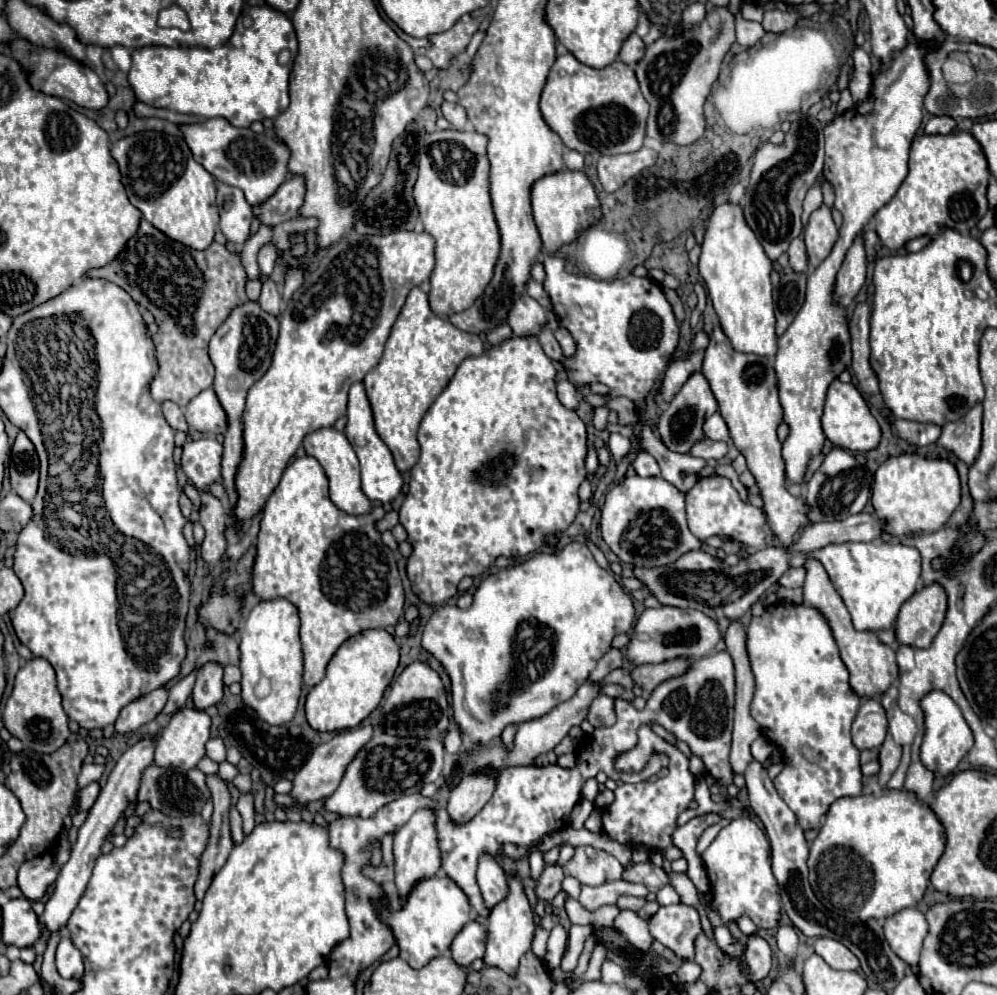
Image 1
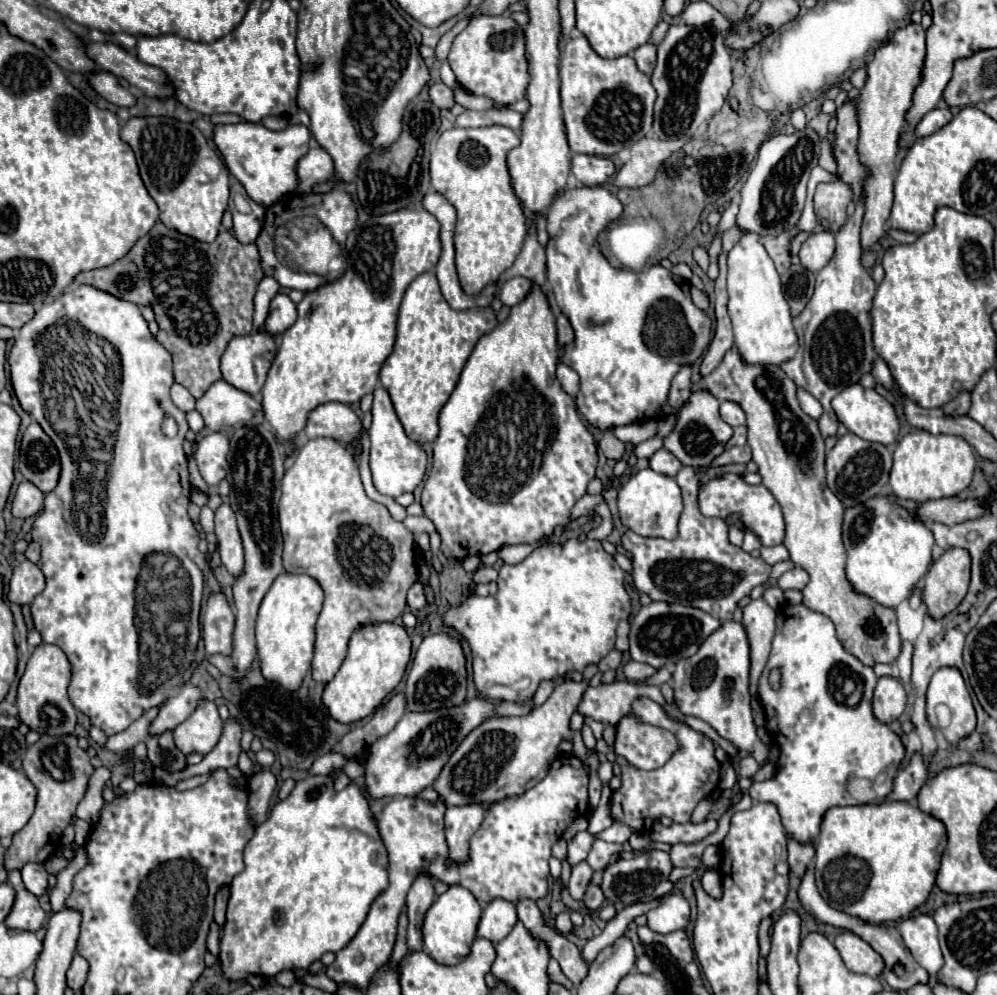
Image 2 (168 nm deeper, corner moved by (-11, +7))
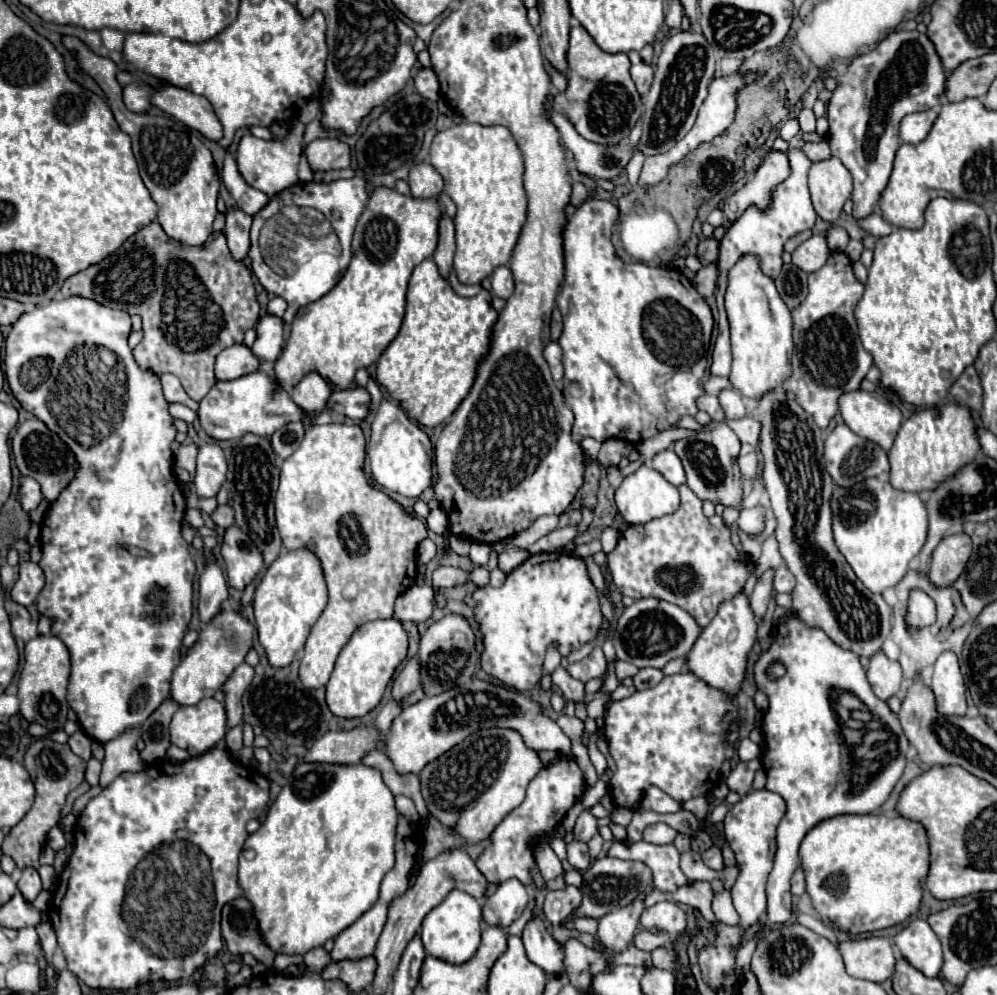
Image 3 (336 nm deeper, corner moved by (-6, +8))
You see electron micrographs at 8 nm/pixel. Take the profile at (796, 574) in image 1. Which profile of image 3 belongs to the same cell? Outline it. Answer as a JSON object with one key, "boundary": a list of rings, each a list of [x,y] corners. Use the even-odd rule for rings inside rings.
{"boundary":[[[779,566],[773,574],[773,588],[777,592],[791,592],[795,586],[795,576],[787,570],[787,566]]]}

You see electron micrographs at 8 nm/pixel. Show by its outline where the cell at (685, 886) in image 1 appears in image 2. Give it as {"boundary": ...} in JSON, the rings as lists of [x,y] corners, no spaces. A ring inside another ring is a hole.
{"boundary":[[[788,837],[788,863],[790,873],[796,877],[804,877],[804,871],[810,867],[814,859],[814,847],[812,845],[800,845],[792,837]]]}

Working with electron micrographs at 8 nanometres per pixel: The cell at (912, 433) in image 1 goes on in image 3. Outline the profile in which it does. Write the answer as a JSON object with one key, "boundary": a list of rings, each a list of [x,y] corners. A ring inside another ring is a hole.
{"boundary":[[[969,366],[959,380],[951,386],[951,398],[967,408],[971,408],[973,412],[981,410],[981,386],[979,386],[979,376],[975,372],[973,366]]]}

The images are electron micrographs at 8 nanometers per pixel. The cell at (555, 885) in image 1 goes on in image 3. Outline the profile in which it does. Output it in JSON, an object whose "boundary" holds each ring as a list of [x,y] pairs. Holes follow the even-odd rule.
{"boundary":[[[583,812],[577,818],[577,824],[573,828],[573,840],[589,842],[595,834],[597,834],[597,820],[595,820],[595,816],[591,812]]]}

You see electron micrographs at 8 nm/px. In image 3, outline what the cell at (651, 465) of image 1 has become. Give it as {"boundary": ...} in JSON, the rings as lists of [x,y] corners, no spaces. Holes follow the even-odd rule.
{"boundary":[[[663,450],[663,452],[655,454],[651,460],[651,466],[657,472],[661,472],[673,486],[681,486],[685,482],[685,472],[683,472],[681,460],[673,450]]]}

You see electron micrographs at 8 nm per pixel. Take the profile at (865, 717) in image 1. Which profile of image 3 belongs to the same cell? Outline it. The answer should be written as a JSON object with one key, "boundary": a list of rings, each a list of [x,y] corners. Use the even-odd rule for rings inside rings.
{"boundary":[[[883,652],[871,658],[871,664],[867,668],[867,678],[875,696],[883,702],[887,702],[891,696],[899,692],[903,680],[901,666],[897,662],[891,662]]]}

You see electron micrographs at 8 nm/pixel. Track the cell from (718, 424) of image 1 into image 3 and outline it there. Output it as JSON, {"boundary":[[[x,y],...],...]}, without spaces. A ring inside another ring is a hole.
{"boundary":[[[721,390],[719,392],[719,404],[721,404],[727,420],[743,418],[747,414],[745,400],[743,400],[743,396],[737,390]]]}

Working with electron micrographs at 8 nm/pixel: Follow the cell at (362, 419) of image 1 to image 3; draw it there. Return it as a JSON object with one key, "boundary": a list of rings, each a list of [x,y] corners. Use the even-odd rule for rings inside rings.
{"boundary":[[[383,400],[371,422],[371,438],[367,442],[367,458],[373,480],[385,490],[405,498],[417,500],[419,494],[431,484],[433,448],[429,436],[415,426],[407,414],[391,400]]]}

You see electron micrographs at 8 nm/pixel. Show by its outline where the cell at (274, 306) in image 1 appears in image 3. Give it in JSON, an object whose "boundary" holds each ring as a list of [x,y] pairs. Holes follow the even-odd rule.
{"boundary":[[[263,314],[257,324],[257,340],[251,346],[253,354],[259,360],[271,360],[275,362],[281,354],[283,342],[285,342],[285,322],[283,318],[275,314]]]}

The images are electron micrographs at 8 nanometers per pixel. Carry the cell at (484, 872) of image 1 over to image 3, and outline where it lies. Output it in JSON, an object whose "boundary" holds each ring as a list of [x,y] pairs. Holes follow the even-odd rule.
{"boundary":[[[533,916],[525,924],[521,938],[523,938],[525,950],[527,950],[527,958],[533,964],[543,968],[547,974],[559,972],[563,968],[565,946],[551,936],[551,932],[545,928],[541,918]]]}

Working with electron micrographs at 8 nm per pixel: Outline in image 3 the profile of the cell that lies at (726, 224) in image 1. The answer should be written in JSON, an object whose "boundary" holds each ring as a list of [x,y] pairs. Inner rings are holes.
{"boundary":[[[743,254],[729,270],[725,310],[731,326],[733,364],[729,380],[745,398],[759,400],[767,390],[781,388],[783,378],[791,374],[793,324],[785,302],[781,300],[773,278],[763,274],[761,260],[755,254]]]}

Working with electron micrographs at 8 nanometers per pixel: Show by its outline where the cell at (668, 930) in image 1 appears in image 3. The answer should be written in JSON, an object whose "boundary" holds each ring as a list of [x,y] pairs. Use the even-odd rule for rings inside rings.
{"boundary":[[[657,902],[655,906],[643,910],[641,928],[657,928],[671,936],[679,936],[685,930],[685,912],[675,902]]]}

